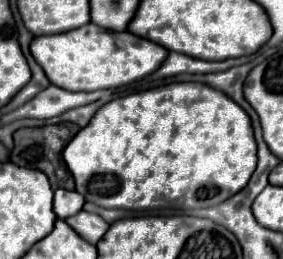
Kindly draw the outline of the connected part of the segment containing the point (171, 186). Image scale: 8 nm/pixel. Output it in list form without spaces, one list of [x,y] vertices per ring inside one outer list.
[[[179,82],[179,84],[167,84],[167,86],[161,86],[161,88],[155,88],[151,92],[137,92],[137,94],[115,98],[115,100],[107,102],[105,106],[101,106],[95,112],[91,122],[83,130],[79,130],[77,136],[65,146],[63,158],[65,158],[67,168],[71,170],[71,174],[75,178],[75,190],[87,202],[93,202],[93,204],[103,206],[103,208],[123,208],[123,210],[149,210],[149,208],[163,208],[163,206],[173,206],[173,208],[179,208],[179,210],[193,210],[193,208],[215,206],[215,204],[231,198],[239,190],[243,190],[247,186],[251,174],[255,172],[255,166],[257,166],[257,146],[255,146],[255,138],[253,138],[251,120],[239,104],[235,104],[223,92],[213,90],[205,84]]]

